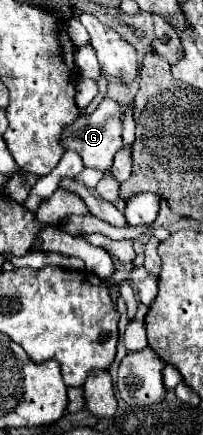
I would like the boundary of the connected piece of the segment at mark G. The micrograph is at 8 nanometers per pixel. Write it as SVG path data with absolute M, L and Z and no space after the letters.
M108 96L100 102L100 106L88 114L76 118L74 124L66 126L62 130L62 146L64 150L74 150L82 156L82 162L86 168L94 168L100 172L108 172L110 164L114 162L114 156L118 150L122 150L122 120L120 120L120 104L110 100Z

